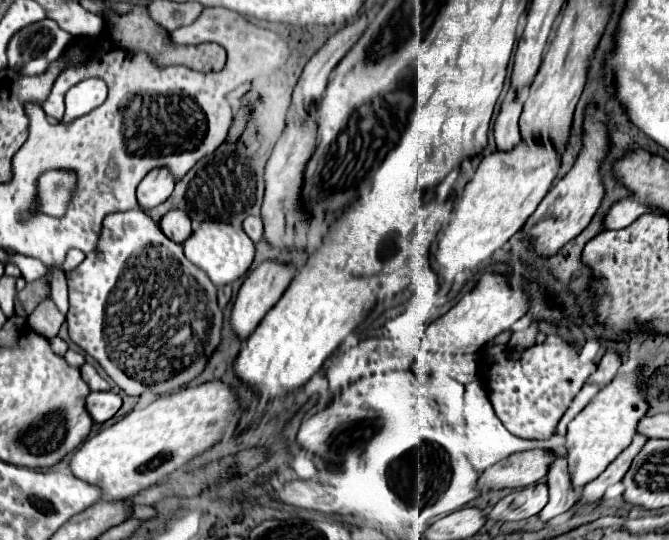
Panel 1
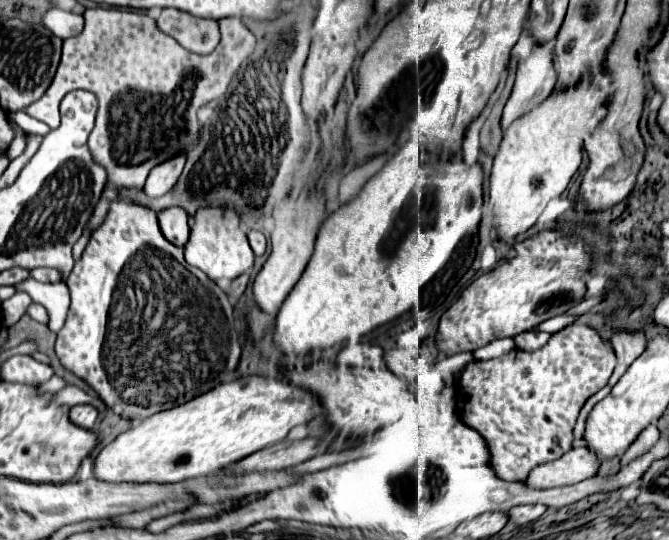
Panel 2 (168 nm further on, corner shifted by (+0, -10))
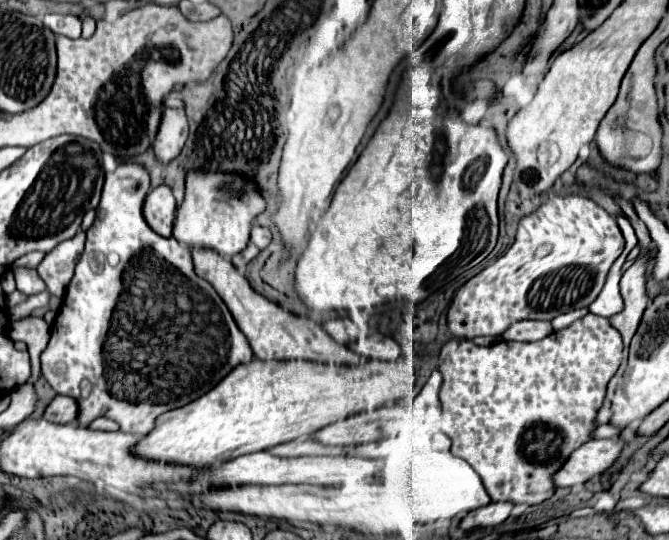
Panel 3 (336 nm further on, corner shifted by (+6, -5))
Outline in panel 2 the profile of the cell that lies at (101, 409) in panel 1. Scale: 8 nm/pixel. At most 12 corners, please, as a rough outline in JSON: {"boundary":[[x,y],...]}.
{"boundary":[[90,404],[70,408],[70,420],[86,430],[94,428],[98,410]]}

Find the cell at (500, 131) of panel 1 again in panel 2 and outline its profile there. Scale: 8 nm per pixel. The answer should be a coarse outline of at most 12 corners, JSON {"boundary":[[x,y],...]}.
{"boundary":[[534,44],[518,62],[502,130],[550,96],[552,44]]}

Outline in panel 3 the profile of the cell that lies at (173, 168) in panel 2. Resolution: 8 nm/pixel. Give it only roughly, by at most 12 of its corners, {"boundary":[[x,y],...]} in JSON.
{"boundary":[[162,115],[154,141],[156,161],[168,165],[188,137],[186,115]]}

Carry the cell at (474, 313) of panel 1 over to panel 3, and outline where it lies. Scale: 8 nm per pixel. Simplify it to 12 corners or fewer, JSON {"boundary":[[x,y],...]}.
{"boundary":[[578,195],[454,295],[456,339],[588,307],[624,247]]}

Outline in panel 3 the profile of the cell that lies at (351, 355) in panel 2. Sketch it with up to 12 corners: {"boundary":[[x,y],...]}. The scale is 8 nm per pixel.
{"boundary":[[350,319],[326,321],[324,329],[336,343],[352,343],[346,325]]}

